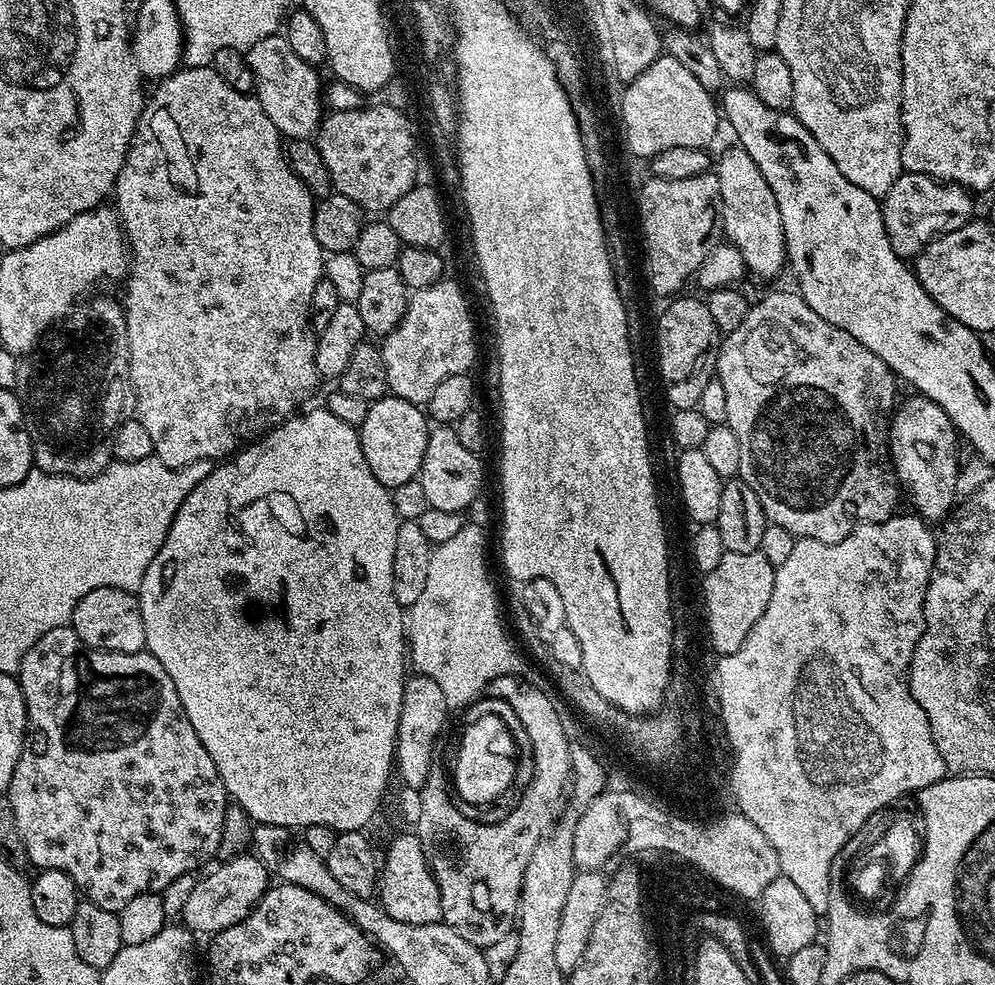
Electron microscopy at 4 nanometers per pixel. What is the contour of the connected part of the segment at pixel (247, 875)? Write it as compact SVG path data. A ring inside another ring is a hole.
M241 854L217 863L213 872L197 879L194 891L182 913L183 927L193 934L215 934L242 921L252 913L252 907L264 897L270 887L270 871L255 854Z

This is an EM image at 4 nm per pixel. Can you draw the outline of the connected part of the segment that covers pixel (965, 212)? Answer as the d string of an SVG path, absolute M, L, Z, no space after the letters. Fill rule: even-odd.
M901 171L900 177L894 182L894 186L890 186L890 190L882 197L884 225L894 250L902 258L914 258L928 241L936 239L937 236L943 236L945 232L952 232L955 228L961 228L973 219L974 212L972 212L971 199L973 200L973 197L968 189L961 188L959 184L941 182L926 174Z

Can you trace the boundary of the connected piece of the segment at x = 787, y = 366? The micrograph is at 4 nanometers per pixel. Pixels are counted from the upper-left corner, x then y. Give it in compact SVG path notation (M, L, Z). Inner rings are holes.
M791 291L772 292L769 296L762 297L757 304L755 301L749 307L742 326L721 339L720 351L716 353L715 379L720 380L722 390L726 390L726 423L730 430L734 430L734 438L738 438L742 453L739 479L745 480L750 490L758 494L758 502L762 502L764 515L771 523L782 526L795 538L833 544L842 542L842 538L846 538L846 534L850 534L860 524L881 524L884 520L889 520L897 511L896 503L902 500L902 489L896 479L896 469L892 467L888 450L888 426L890 413L897 403L898 380L886 366L886 362L882 362L882 358L874 354L874 350L866 350L866 346L862 346L862 342L858 342L854 334L846 334L846 330L826 322L822 314L814 314L814 310L810 310L799 291Z

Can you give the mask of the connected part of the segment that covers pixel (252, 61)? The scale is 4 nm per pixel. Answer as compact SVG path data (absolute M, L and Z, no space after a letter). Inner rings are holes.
M283 35L267 36L254 46L247 49L246 59L252 76L256 79L254 95L259 100L262 110L266 110L266 118L274 122L281 137L302 140L311 137L319 129L322 119L320 112L320 76L313 65L307 64L302 58L290 50L290 42Z

